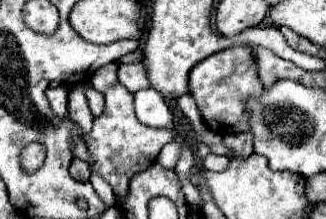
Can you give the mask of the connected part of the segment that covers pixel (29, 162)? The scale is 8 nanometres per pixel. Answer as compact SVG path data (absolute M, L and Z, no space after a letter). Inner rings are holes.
M28 144L20 156L22 160L22 168L24 172L36 172L36 168L40 168L40 164L44 164L46 151L42 144Z

